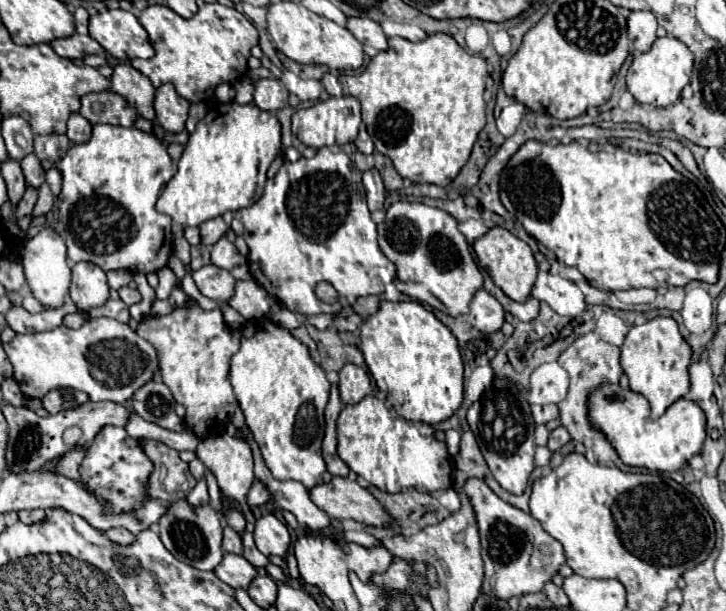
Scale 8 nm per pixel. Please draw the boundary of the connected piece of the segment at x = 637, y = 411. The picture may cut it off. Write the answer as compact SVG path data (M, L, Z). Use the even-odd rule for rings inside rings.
M603 384L593 392L589 398L589 418L593 426L611 440L627 466L641 466L659 472L681 470L695 454L701 452L707 436L705 414L695 402L679 398L661 418L647 420L649 402L633 390L623 390L619 384Z

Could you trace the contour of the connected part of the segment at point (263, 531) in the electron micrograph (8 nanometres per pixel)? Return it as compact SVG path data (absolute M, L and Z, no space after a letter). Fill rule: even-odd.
M267 514L257 520L255 544L265 556L271 556L271 554L285 556L289 542L291 542L291 536L287 526L281 520L277 520L273 514Z

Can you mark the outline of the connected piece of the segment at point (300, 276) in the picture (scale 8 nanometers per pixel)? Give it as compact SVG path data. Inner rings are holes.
M321 148L311 160L299 158L297 162L285 162L279 172L267 180L263 198L249 208L237 210L235 218L245 226L243 238L249 246L249 268L255 280L287 310L299 316L307 318L323 312L337 314L343 306L355 304L359 296L385 292L385 286L395 278L395 264L387 260L377 246L377 228L365 202L361 172L339 148ZM261 274L267 282L261 282ZM319 282L329 282L337 290L339 298L335 304L317 298L315 286Z

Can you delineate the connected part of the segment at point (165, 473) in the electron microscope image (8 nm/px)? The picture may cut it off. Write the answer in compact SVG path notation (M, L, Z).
M143 440L141 446L155 466L151 482L147 486L147 494L151 498L161 498L165 502L185 498L189 490L195 486L195 478L191 476L189 466L179 458L177 450L151 440Z

